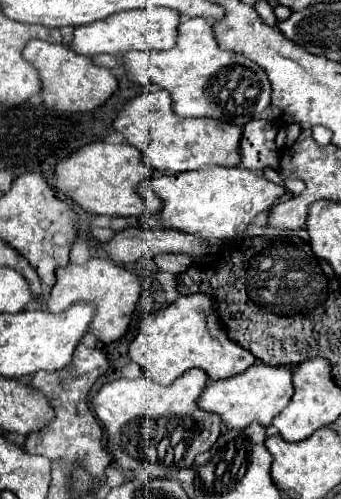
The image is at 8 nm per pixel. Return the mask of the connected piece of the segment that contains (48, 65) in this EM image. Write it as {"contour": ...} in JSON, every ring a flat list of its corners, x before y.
{"contour":[[32,39,24,51,24,59,32,63,32,67,38,71,42,81,42,101,48,109,60,111,64,115,70,113,86,113,96,107,100,107,118,87,116,77,110,73,110,69,96,67,90,57,76,55,68,45,54,45,48,41]]}

